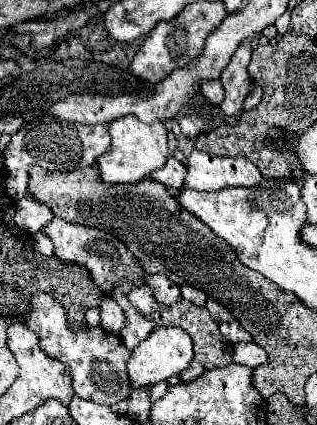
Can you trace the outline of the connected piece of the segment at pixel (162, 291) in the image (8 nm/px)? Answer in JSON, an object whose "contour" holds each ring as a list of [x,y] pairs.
{"contour":[[[147,274],[147,286],[153,288],[153,294],[155,294],[157,302],[161,302],[161,304],[165,304],[165,306],[171,306],[173,302],[177,302],[177,300],[181,298],[179,286],[173,284],[167,276]]]}

